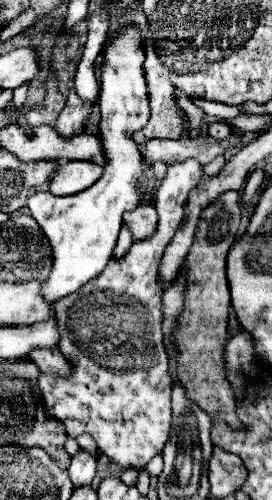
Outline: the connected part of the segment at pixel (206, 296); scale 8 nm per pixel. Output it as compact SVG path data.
M225 192L207 210L201 212L201 220L195 232L195 242L187 254L183 270L187 272L185 288L185 308L177 320L175 340L179 346L177 374L187 390L187 398L203 408L211 416L219 416L233 430L241 428L235 414L235 394L225 376L223 350L227 336L227 316L229 316L229 286L225 278L227 252L235 242L235 234L241 220L241 196L239 192Z

